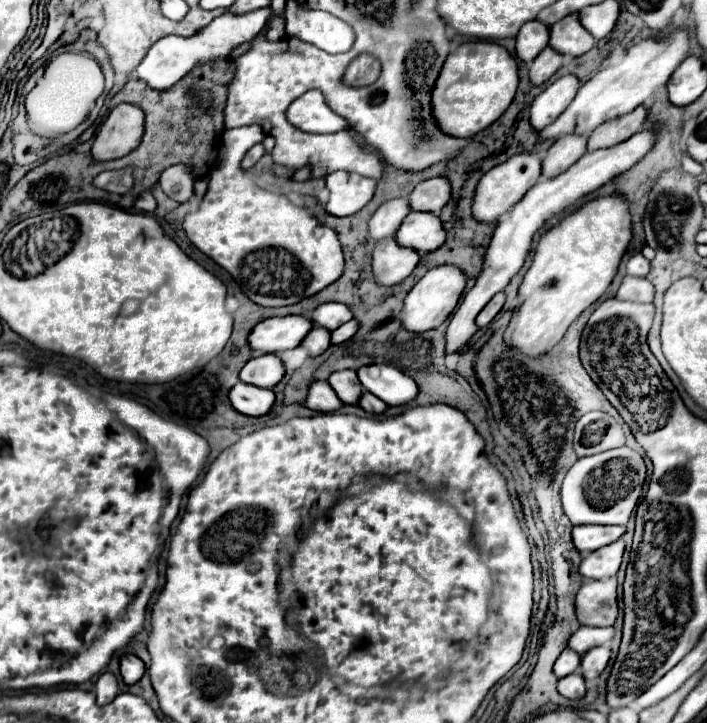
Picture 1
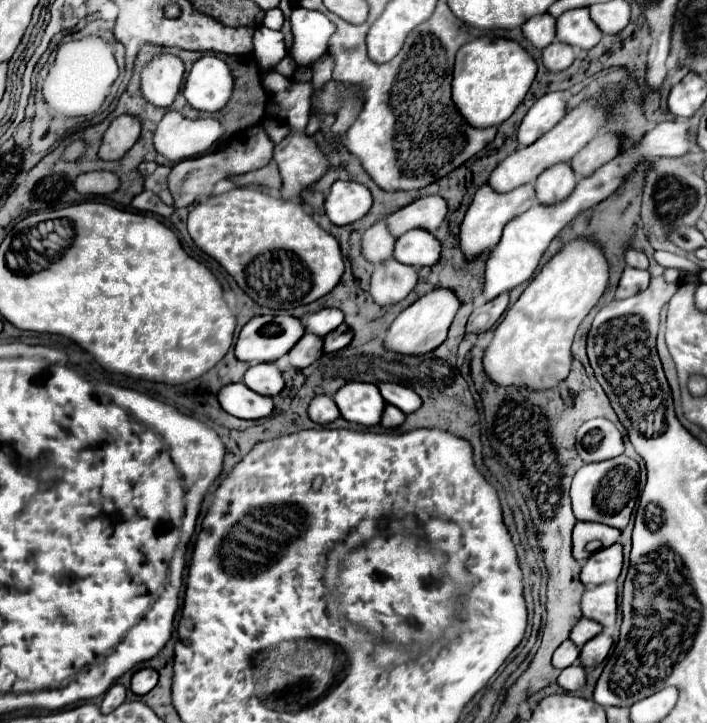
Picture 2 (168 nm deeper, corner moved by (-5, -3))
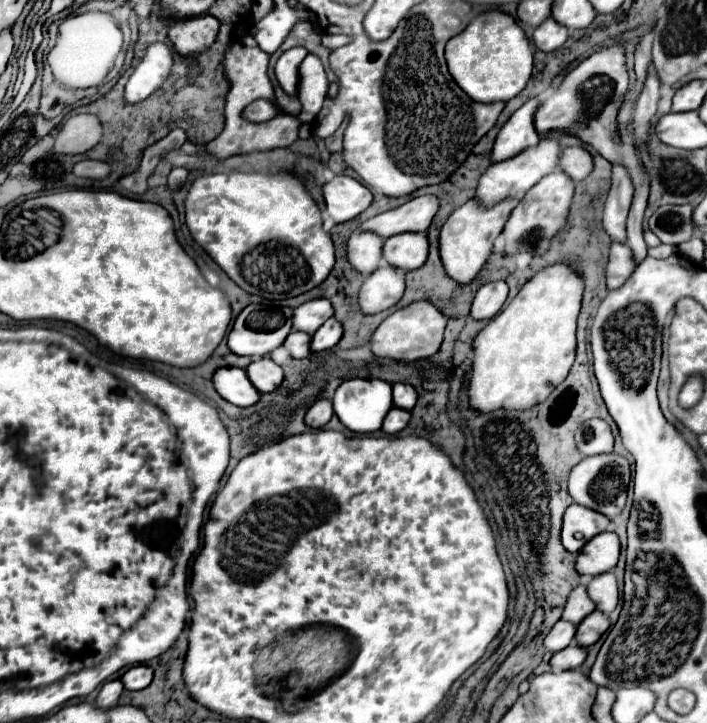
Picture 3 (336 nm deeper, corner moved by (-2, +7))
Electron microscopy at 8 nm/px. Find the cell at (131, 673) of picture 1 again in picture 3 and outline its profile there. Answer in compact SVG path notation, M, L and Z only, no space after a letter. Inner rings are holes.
M136 665L136 667L128 669L128 671L122 675L122 683L124 683L124 687L130 689L130 691L140 691L140 689L144 689L144 687L150 685L152 675L154 675L154 671L152 671L150 667L146 667L146 665Z

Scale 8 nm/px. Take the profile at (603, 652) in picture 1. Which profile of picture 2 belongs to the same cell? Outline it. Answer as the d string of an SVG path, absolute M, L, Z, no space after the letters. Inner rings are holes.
M601 631L599 635L595 635L593 639L589 639L589 643L585 643L581 647L579 663L583 667L595 667L595 665L599 665L609 655L611 645L613 645L613 639L605 631Z

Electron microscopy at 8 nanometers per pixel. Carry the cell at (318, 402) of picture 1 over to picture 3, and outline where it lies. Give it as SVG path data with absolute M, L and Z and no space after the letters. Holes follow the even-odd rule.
M318 399L318 401L308 409L308 413L306 413L306 425L314 427L314 429L320 429L320 427L324 427L324 425L330 421L332 415L334 415L334 411L332 411L332 401L330 401L330 399Z

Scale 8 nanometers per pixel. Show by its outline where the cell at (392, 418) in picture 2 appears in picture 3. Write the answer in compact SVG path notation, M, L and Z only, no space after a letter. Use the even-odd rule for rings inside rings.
M392 407L388 411L388 415L384 417L384 423L382 423L382 429L390 435L402 431L406 427L406 423L410 421L410 411L406 409L398 409L398 407Z

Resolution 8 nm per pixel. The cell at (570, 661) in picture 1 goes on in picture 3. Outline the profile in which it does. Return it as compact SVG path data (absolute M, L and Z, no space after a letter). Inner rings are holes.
M558 621L552 631L544 639L544 647L552 653L558 653L560 649L566 649L570 643L574 643L574 625L568 621Z

